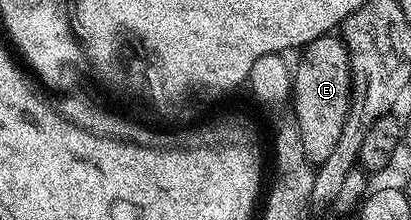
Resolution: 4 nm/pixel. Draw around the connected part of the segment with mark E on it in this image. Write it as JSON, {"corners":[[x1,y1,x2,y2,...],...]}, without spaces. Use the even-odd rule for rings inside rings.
{"corners":[[338,34,322,35,298,52,299,60,293,63,291,86,298,91,300,123,304,143,320,163,333,153,345,126,351,107,352,73,350,53]]}

